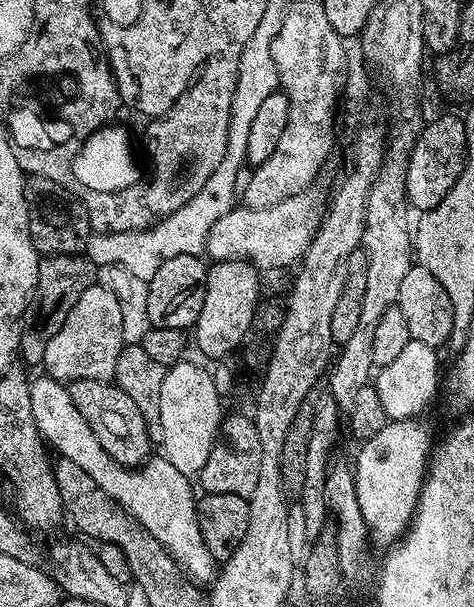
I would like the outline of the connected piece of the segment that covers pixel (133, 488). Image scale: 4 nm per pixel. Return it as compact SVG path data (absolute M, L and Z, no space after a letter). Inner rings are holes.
M39 378L31 380L30 409L34 409L36 428L44 436L45 444L53 452L56 450L57 456L74 461L74 465L78 465L78 469L90 473L90 477L94 477L98 487L101 487L114 502L120 504L128 514L133 515L172 554L174 561L180 566L180 570L193 583L197 585L211 584L217 577L218 561L210 553L210 549L206 549L206 545L202 541L202 533L198 529L198 513L196 512L198 495L194 487L194 492L192 492L192 487L188 484L191 483L189 476L183 475L178 469L174 469L174 466L165 457L149 458L139 469L129 469L122 466L118 461L114 461L102 449L98 437L94 437L94 429L90 429L90 425L86 425L86 417L82 417L82 413L78 413L78 405L74 405L67 386L59 383L57 379Z

